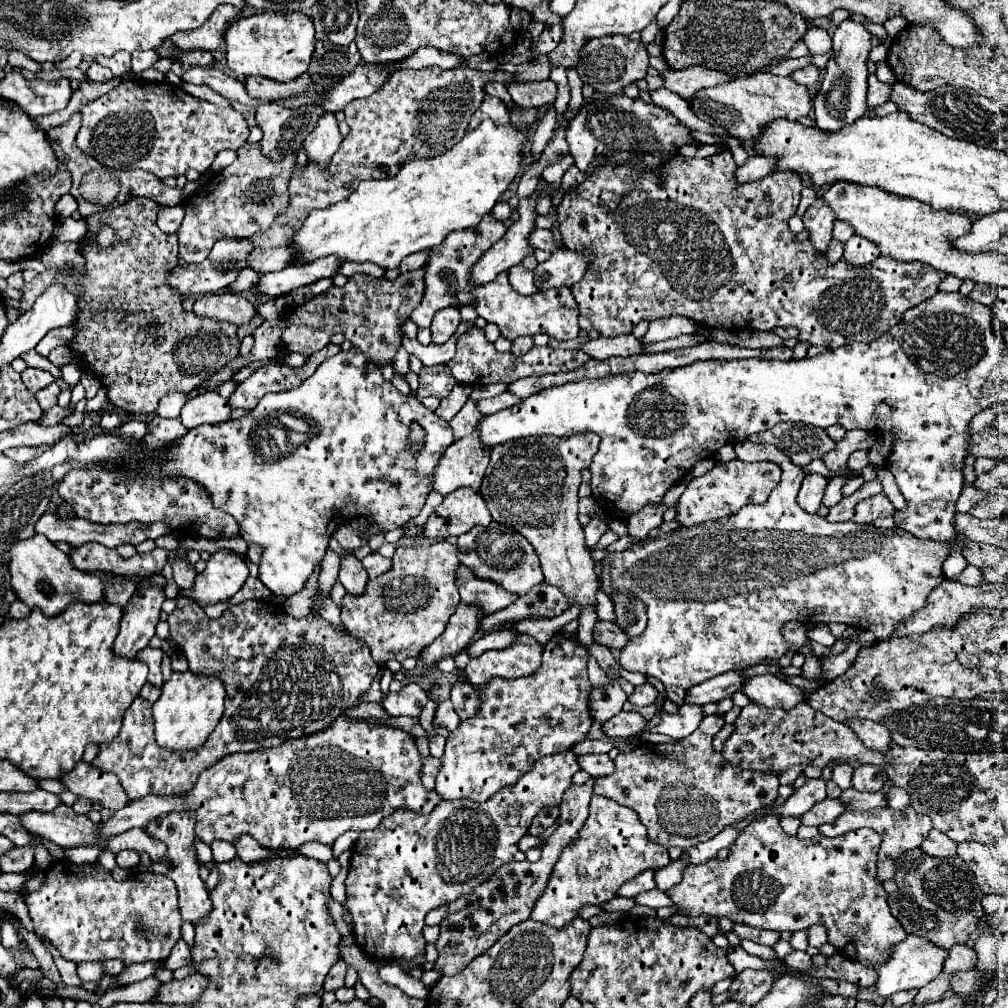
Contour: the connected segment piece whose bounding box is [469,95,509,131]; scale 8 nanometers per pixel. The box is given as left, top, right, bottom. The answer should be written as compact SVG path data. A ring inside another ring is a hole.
M485 97L481 107L473 113L471 123L469 123L469 131L473 131L481 121L485 119L493 119L499 125L507 125L509 123L509 109L503 105L503 101L499 101L497 97Z

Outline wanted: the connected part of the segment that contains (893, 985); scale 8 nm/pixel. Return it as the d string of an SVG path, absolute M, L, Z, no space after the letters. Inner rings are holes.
M909 935L905 941L901 941L899 945L893 947L893 957L887 963L875 967L877 973L879 973L877 983L875 983L877 993L881 997L891 997L897 991L925 987L929 981L933 981L941 973L943 963L945 963L947 957L949 957L949 951L939 949L937 945L931 945L929 941L923 941L923 937Z

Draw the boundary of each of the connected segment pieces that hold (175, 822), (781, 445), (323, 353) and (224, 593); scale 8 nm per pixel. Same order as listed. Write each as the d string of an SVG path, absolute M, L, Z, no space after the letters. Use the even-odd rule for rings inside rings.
M183 811L169 813L165 817L157 817L155 821L149 821L145 829L151 833L151 837L161 839L167 845L167 855L159 863L151 863L149 867L143 867L143 869L167 875L177 883L179 913L181 913L183 921L197 925L197 921L207 917L207 913L211 911L211 899L209 899L209 891L205 889L205 883L199 877L199 861L197 861L197 853L193 849L193 839L195 839L193 827L195 827L195 815L183 813Z
M779 423L773 429L757 433L753 435L753 443L773 443L801 469L835 449L835 441L825 433L825 429L793 423Z
M329 343L327 347L323 347L319 353L313 353L311 357L305 359L305 365L295 369L289 367L285 363L267 363L263 367L259 367L251 377L247 377L243 383L237 385L237 389L233 391L233 395L229 397L229 407L231 409L253 409L259 399L267 393L273 391L289 391L295 389L297 385L301 385L311 373L315 373L315 369L331 355L339 353L341 345L333 345Z
M217 551L207 561L205 571L197 575L195 585L189 591L179 591L179 595L193 599L199 607L215 605L231 599L247 577L249 569L241 555L233 551Z

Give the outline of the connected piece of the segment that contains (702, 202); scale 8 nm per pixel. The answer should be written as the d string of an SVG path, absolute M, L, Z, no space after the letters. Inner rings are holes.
M727 149L719 155L713 155L711 159L689 159L689 157L677 155L665 165L665 175L663 175L663 171L653 173L653 171L643 171L643 167L605 163L595 173L591 173L591 177L587 177L575 189L565 193L565 199L557 207L557 221L559 221L559 231L563 237L563 243L567 249L583 251L583 253L589 253L589 257L591 257L587 275L583 275L583 281L575 283L571 287L571 291L579 305L579 313L589 317L593 329L601 331L601 335L605 335L605 337L615 337L615 335L631 333L631 329L639 321L655 321L659 317L683 315L687 319L693 319L701 327L711 327L711 329L721 327L721 329L771 331L773 327L797 327L801 331L799 341L809 341L811 345L827 345L829 349L837 349L837 347L851 345L851 343L871 343L873 339L881 337L891 325L899 323L901 315L907 309L919 305L921 301L925 301L937 293L937 287L943 281L945 273L931 269L931 265L921 263L921 261L905 263L905 261L897 261L893 257L881 255L863 267L847 265L843 259L839 259L837 263L829 263L823 253L815 253L809 239L797 241L795 233L791 233L791 229L787 227L787 219L795 213L795 209L799 205L801 189L803 189L801 179L795 173L775 171L773 175L767 175L759 181L737 183L735 169L737 169L737 165L731 157L731 151L727 151Z

